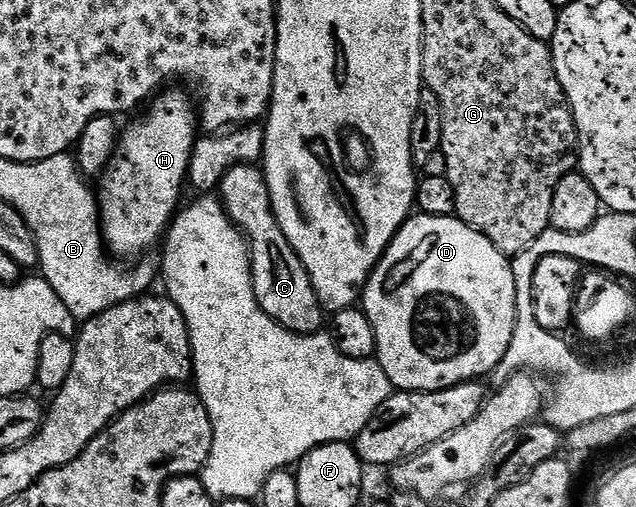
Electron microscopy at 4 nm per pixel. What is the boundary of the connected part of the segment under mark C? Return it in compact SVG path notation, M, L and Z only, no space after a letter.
M256 165L232 167L222 177L219 197L225 203L229 219L247 236L253 291L263 312L296 334L318 333L326 321L326 311L322 310L321 301L317 299L311 276L307 276L307 268L303 268L295 248L287 244L287 236L283 236L283 228L279 228L264 173Z

